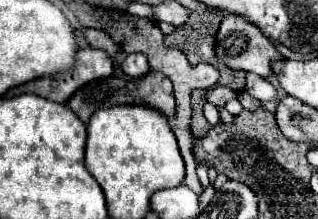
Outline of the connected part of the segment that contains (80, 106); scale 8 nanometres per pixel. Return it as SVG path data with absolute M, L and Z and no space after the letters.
M149 71L149 75L145 77L139 77L139 79L131 79L131 77L105 77L105 79L97 79L97 81L91 81L83 87L79 87L71 99L67 101L67 105L73 109L73 113L83 121L87 123L89 117L93 115L95 109L101 109L101 107L113 107L113 105L151 105L151 107L157 107L163 115L173 115L175 111L175 101L173 101L173 85L169 79L165 79L165 75L157 73L157 71Z

